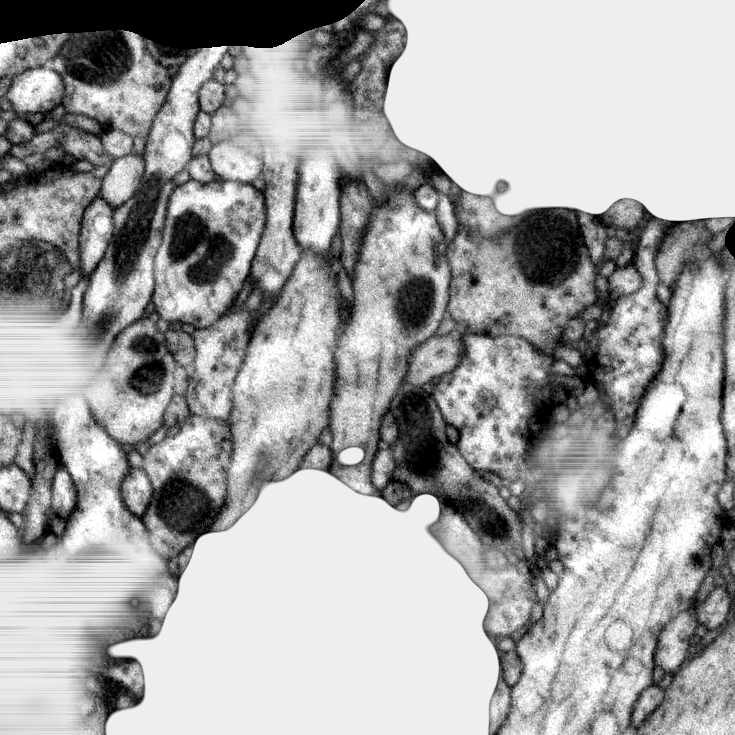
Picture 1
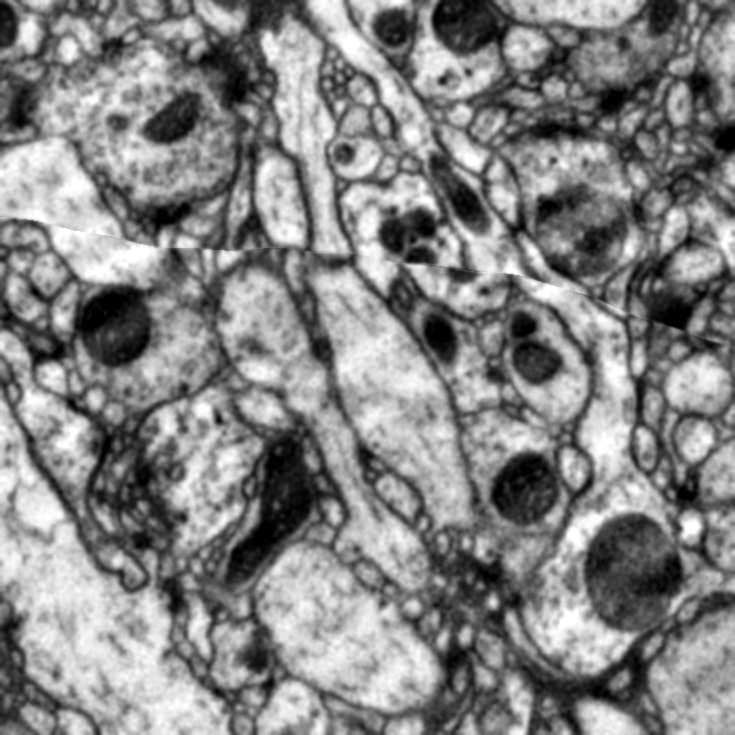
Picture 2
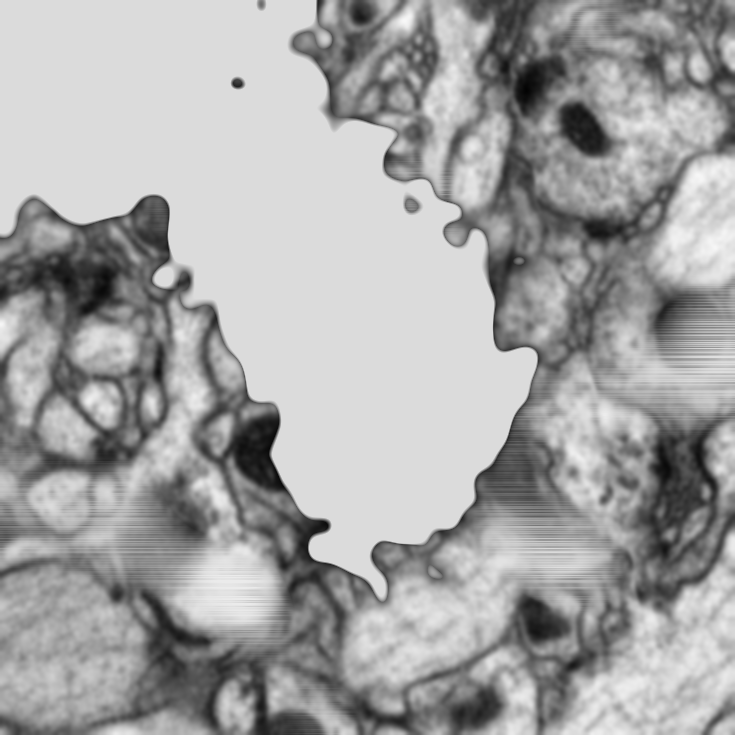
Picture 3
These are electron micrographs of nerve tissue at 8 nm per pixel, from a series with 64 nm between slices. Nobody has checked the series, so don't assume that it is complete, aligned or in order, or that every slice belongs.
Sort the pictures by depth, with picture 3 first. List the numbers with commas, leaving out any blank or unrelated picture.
3, 2, 1

